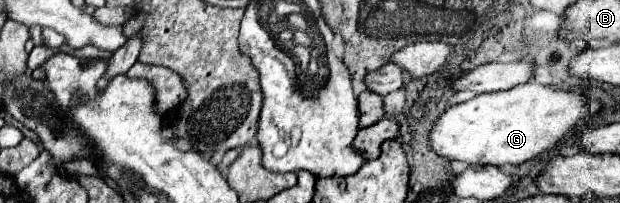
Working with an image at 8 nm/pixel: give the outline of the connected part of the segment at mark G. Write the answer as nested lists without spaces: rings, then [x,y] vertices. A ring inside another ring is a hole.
[[[526,82],[510,90],[480,94],[462,104],[450,106],[428,132],[428,144],[446,160],[460,160],[480,166],[522,164],[540,156],[542,152],[552,150],[568,132],[580,126],[582,118],[586,118],[590,112],[600,112],[598,100],[592,100],[590,106],[584,96],[574,92]]]

